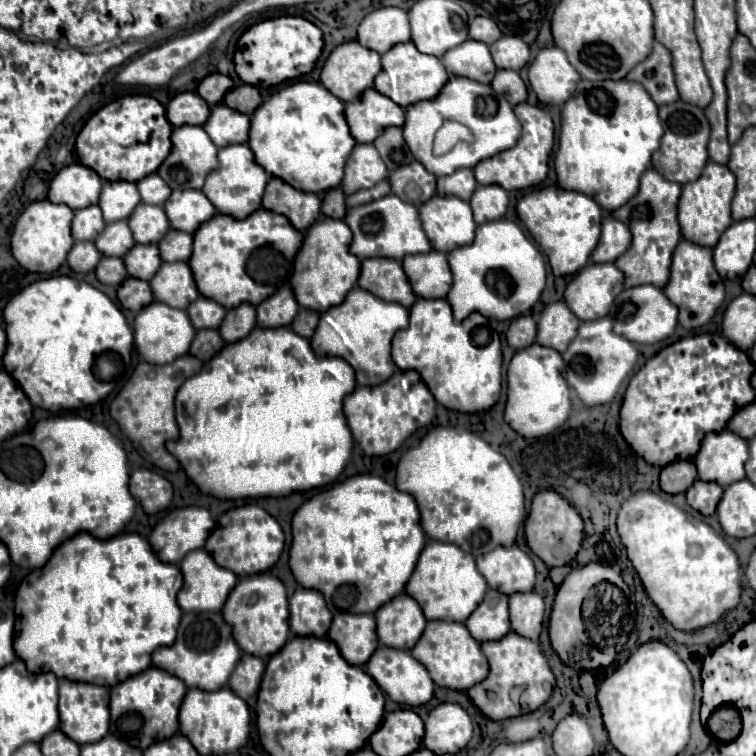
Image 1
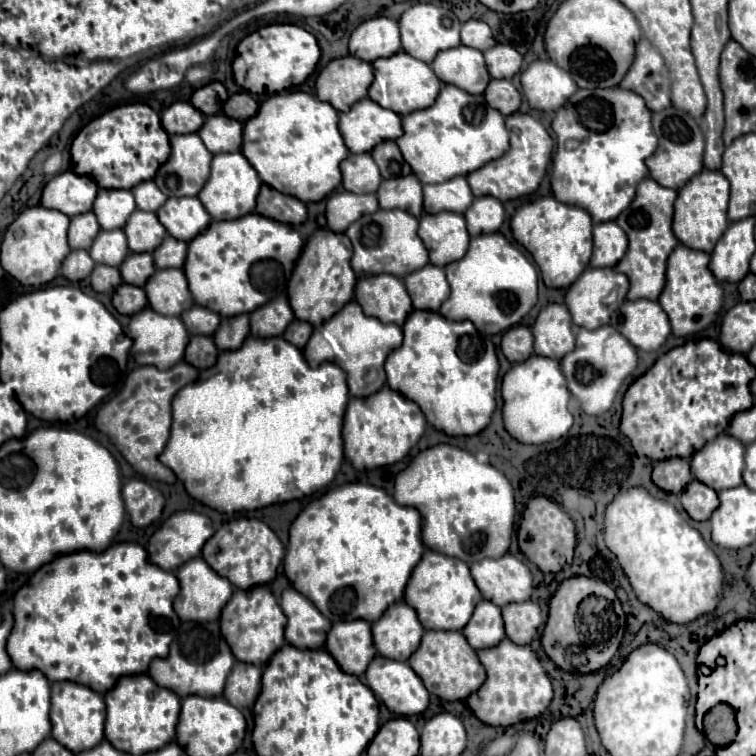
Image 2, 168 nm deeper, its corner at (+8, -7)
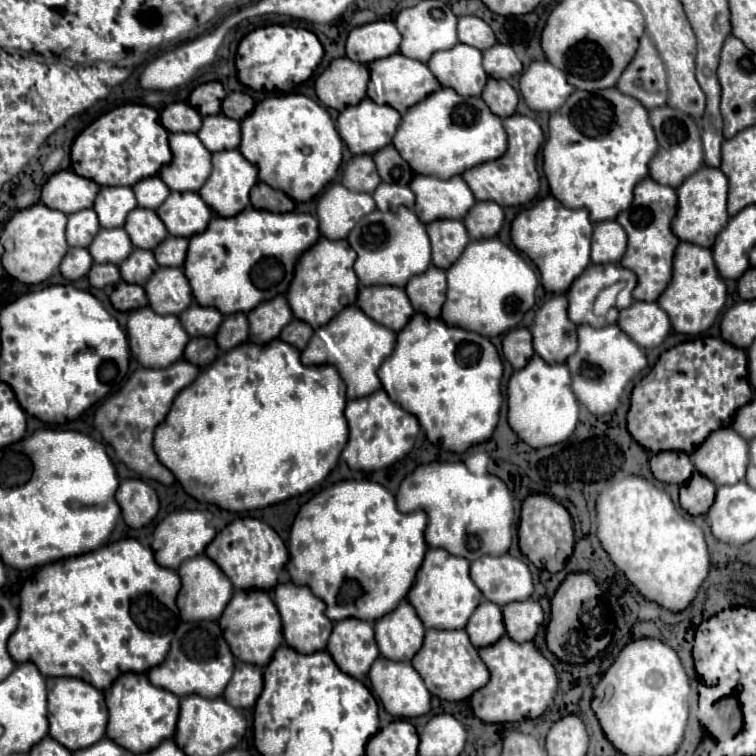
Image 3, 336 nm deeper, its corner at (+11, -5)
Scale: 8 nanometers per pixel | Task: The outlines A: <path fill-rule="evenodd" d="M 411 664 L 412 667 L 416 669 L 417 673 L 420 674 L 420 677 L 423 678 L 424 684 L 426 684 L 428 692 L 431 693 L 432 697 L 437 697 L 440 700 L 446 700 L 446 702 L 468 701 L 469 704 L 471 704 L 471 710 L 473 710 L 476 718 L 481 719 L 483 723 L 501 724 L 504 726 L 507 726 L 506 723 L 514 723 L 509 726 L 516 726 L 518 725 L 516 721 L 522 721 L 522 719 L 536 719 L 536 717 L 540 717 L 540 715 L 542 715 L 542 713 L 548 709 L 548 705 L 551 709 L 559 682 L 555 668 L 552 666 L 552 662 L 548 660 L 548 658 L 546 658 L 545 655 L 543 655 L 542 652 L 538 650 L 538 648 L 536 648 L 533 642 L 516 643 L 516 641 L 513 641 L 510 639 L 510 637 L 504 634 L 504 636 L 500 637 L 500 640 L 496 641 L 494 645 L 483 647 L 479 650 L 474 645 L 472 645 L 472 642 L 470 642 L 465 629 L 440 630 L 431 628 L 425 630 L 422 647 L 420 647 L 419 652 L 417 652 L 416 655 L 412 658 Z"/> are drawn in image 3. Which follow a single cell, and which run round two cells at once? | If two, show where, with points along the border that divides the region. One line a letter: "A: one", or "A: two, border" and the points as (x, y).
A: two, border (479, 650), (478, 656), (487, 668), (489, 677), (468, 700)

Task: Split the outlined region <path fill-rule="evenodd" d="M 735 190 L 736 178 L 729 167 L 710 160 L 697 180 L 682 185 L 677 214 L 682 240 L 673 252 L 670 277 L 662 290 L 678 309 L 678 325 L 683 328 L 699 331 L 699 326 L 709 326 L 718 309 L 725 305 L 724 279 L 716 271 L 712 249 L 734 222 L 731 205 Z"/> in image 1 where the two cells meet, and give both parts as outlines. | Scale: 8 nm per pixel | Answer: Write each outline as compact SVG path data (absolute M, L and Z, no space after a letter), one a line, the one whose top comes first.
M709 160L697 180L682 185L677 214L682 239L713 249L723 232L734 222L731 205L735 190L736 178L729 167Z
M680 240L672 255L670 277L663 292L678 309L678 325L686 329L701 330L699 326L711 324L718 309L725 305L726 288L713 263L713 250L689 240Z

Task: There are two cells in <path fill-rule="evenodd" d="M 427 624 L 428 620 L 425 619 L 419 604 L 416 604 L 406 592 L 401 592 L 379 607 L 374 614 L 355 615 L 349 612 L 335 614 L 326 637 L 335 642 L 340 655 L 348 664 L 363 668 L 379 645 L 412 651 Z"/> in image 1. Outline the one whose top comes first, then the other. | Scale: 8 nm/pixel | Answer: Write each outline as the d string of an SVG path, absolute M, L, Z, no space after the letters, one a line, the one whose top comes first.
M406 592L387 601L374 613L380 645L412 651L428 620L419 604Z
M339 612L332 617L326 637L335 642L348 664L362 668L380 645L374 614Z

